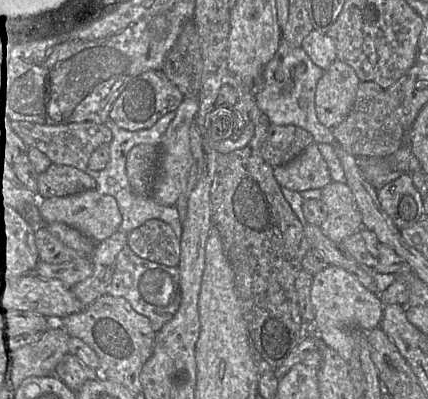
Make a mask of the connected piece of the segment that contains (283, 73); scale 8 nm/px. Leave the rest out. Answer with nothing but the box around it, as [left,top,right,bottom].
[255,34,337,146]

